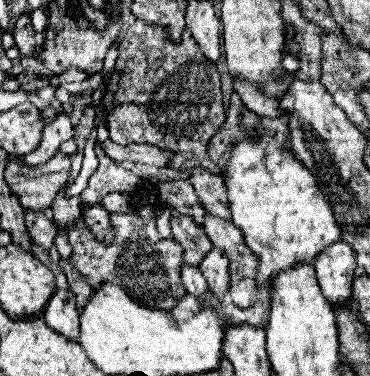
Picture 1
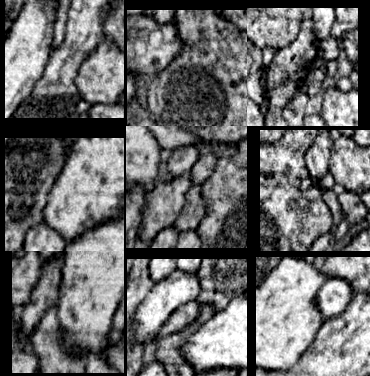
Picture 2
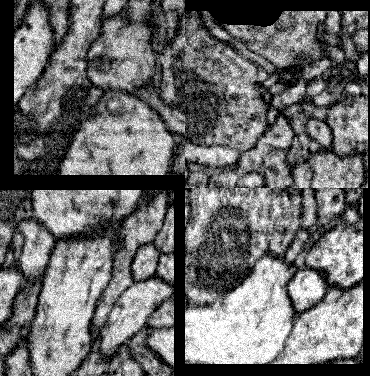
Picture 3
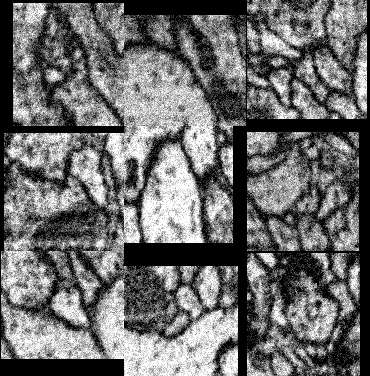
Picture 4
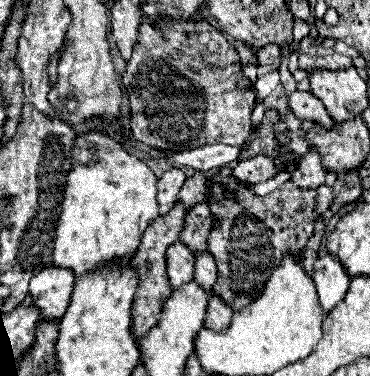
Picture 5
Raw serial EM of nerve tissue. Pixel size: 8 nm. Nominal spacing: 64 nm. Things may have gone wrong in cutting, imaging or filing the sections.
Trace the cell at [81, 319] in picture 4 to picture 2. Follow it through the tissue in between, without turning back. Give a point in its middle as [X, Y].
[334, 296]

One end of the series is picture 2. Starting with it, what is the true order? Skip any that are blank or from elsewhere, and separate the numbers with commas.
2, 3, 5, 1, 4

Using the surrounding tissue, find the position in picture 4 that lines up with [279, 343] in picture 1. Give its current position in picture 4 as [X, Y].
[149, 208]

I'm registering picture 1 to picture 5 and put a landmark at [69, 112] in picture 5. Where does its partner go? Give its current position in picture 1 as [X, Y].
[280, 91]

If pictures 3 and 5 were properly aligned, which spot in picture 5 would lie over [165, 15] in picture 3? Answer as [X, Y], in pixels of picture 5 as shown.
[116, 35]

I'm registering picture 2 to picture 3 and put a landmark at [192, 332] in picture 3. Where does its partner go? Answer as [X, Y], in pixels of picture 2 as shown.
[204, 344]

